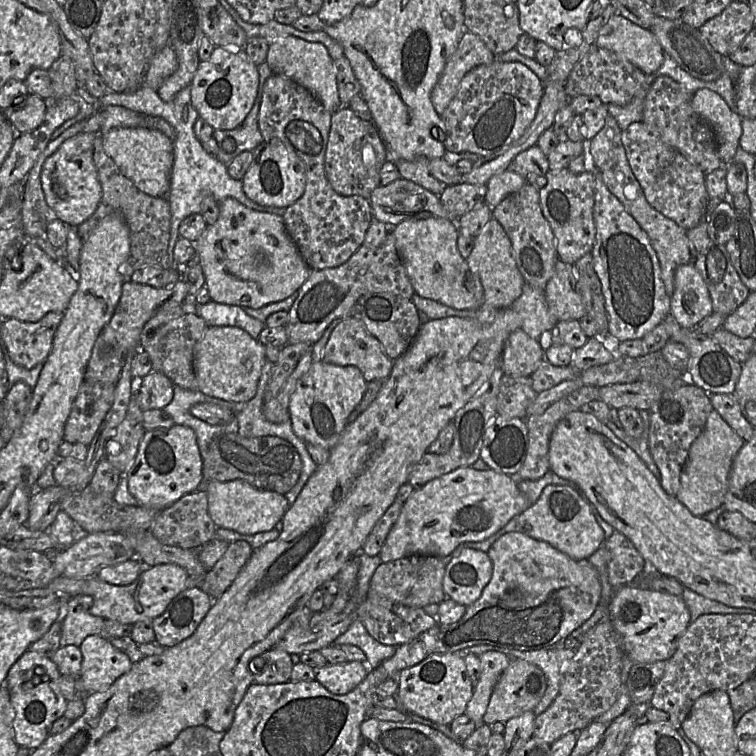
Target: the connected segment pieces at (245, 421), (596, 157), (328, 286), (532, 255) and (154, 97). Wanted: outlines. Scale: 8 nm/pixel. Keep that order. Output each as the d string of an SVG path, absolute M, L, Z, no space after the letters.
M266 356L266 362L262 368L256 394L251 400L242 402L242 404L244 404L243 408L240 412L236 413L236 417L238 418L239 426L238 433L241 436L277 436L289 441L297 449L302 461L301 474L294 487L284 495L289 506L291 506L297 499L309 477L316 470L317 465L307 451L304 441L294 433L290 419L282 423L272 423L268 421L263 414L262 406L265 391L274 366L275 364Z
M608 115L603 128L587 142L587 154L591 169L598 173L608 190L624 205L626 211L635 219L648 235L651 245L656 251L661 268L661 278L666 294L671 297L674 292L675 271L680 265L692 262L688 247L686 230L655 210L645 198L644 192L635 178L628 163L621 141L622 130L616 119Z
M393 232L387 233L384 243L379 247L367 247L362 244L345 263L337 267L311 269L289 310L287 343L306 342L313 345L333 320L351 316L355 302L362 295L373 292L395 294L407 299L415 293L397 252Z
M527 182L520 190L503 199L492 210L492 216L501 224L511 241L511 254L524 281L545 289L559 257L555 236L541 210L539 190Z
M140 83L140 86L133 91L110 91L101 97L99 102L103 107L110 105L123 106L144 114L159 116L165 119L174 129L174 163L168 192L168 200L171 205L170 240L168 245L168 264L170 268L174 268L175 265L174 248L180 237L180 225L189 215L201 212L201 203L206 196L213 196L218 202L231 197L253 210L284 215L286 211L284 207L262 206L249 199L243 190L242 181L231 177L227 166L205 151L202 142L194 132L194 124L200 116L191 101L191 85L179 91L171 101L162 100L157 90Z

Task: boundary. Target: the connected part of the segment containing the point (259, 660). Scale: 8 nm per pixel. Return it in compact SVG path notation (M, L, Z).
M275 646L254 657L249 663L253 683L269 685L290 681L291 659L289 653Z

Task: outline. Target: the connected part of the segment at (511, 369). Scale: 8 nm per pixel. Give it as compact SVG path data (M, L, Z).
M517 329L506 342L500 366L505 375L530 376L545 358L545 350L538 340Z

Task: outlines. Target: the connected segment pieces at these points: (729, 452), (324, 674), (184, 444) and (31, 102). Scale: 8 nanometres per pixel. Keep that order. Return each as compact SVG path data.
M715 409L711 411L703 431L690 447L676 496L694 516L703 517L724 504L733 460L745 442Z
M349 661L326 664L313 668L315 679L327 690L344 695L356 688L366 677L369 667L366 662Z
M175 424L170 428L147 430L125 477L130 494L139 501L140 506L157 511L195 492L203 482L203 459L193 429Z
M29 94L21 104L4 110L5 118L13 126L17 134L37 129L44 121L46 102L35 94Z

